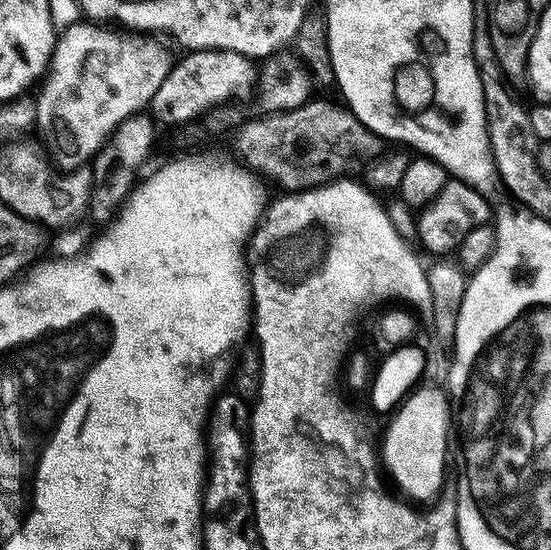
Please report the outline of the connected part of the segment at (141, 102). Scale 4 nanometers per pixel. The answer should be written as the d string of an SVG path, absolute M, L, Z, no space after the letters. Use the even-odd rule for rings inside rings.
M80 22L56 39L51 66L36 99L37 131L43 135L42 147L55 168L79 168L83 163L94 161L117 126L130 116L140 115L150 105L153 94L157 94L157 86L161 86L169 74L172 59L168 59L157 45L150 44L147 41L150 39L135 34L121 36L117 32L120 31L110 30L99 22Z

